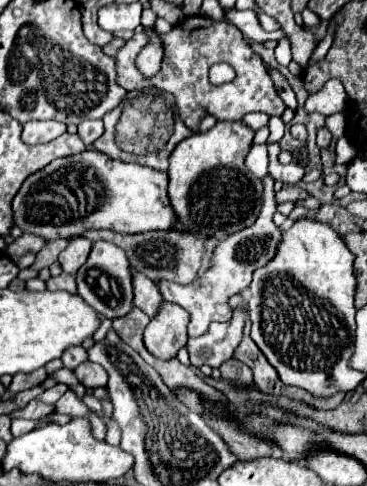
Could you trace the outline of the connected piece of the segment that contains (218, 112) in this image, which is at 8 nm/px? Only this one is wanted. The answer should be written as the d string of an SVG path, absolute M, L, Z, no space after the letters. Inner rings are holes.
M205 16L185 18L183 24L175 26L169 34L161 34L161 42L165 46L165 62L163 62L161 74L155 74L149 80L137 74L135 58L139 50L145 46L145 34L137 32L115 54L115 62L117 62L115 82L127 92L143 90L143 88L159 88L159 90L171 92L177 100L181 120L193 134L199 130L199 122L209 114L215 116L217 120L241 120L249 112L265 112L269 116L283 114L285 104L279 98L261 56L253 52L249 42L231 22L215 22ZM217 62L229 62L235 68L237 76L231 84L213 86L209 82L209 68Z

